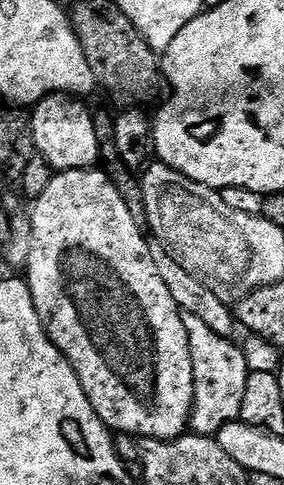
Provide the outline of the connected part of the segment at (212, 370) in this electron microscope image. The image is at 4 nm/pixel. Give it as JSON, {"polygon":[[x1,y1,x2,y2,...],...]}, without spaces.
{"polygon":[[184,315,184,324,194,365,194,401,190,427,195,434,214,437,226,424,239,420,250,365,232,339,224,339,214,333,214,329,210,329,210,325,206,325,201,318]]}

